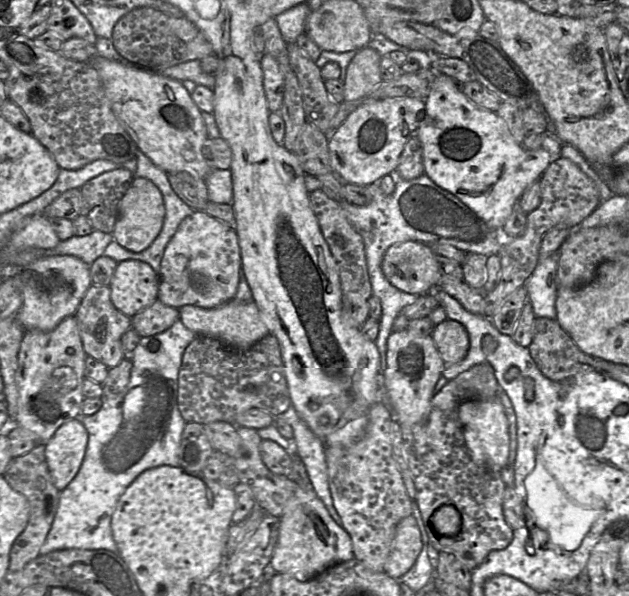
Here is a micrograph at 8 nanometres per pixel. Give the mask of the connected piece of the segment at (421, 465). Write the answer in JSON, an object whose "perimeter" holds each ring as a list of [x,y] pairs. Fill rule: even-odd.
{"perimeter":[[[487,363],[476,365],[450,380],[440,392],[432,397],[431,410],[426,420],[414,425],[400,425],[407,450],[408,464],[415,483],[415,500],[428,532],[429,544],[439,552],[453,554],[470,571],[483,563],[490,552],[505,549],[513,539],[514,530],[507,524],[503,515],[503,496],[507,486],[502,480],[501,472],[489,471],[474,462],[465,442],[458,408],[466,400],[489,400],[493,397],[500,397],[501,391],[492,366]],[[443,505],[452,505],[461,514],[461,530],[454,537],[443,536],[434,528],[433,516]]]}

